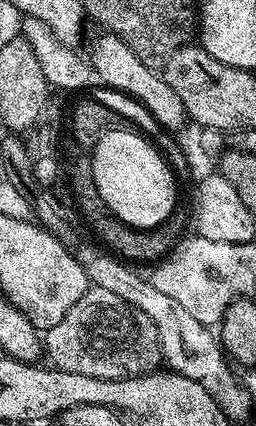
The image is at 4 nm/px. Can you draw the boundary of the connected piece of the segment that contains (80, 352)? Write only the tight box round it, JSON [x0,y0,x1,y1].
[42,286,161,378]

